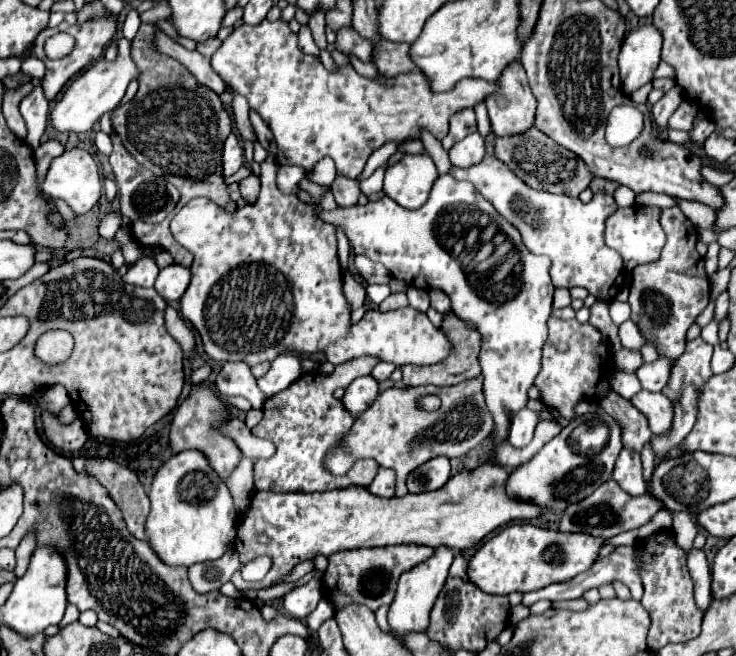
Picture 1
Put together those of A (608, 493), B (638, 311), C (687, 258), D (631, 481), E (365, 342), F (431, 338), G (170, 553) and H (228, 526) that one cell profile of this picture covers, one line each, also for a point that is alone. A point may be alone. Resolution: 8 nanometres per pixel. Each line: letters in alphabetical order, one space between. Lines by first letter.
A
B C
D
E F
G H

